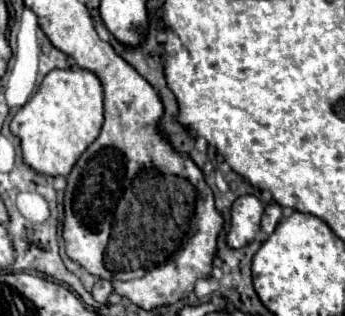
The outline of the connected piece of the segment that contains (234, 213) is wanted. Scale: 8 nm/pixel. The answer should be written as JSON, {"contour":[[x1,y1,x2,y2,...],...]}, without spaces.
{"contour":[[251,194,237,198,231,208,231,228,227,232,227,246,243,248,245,244,249,244,259,232,261,216,263,216,261,200,257,200]]}

